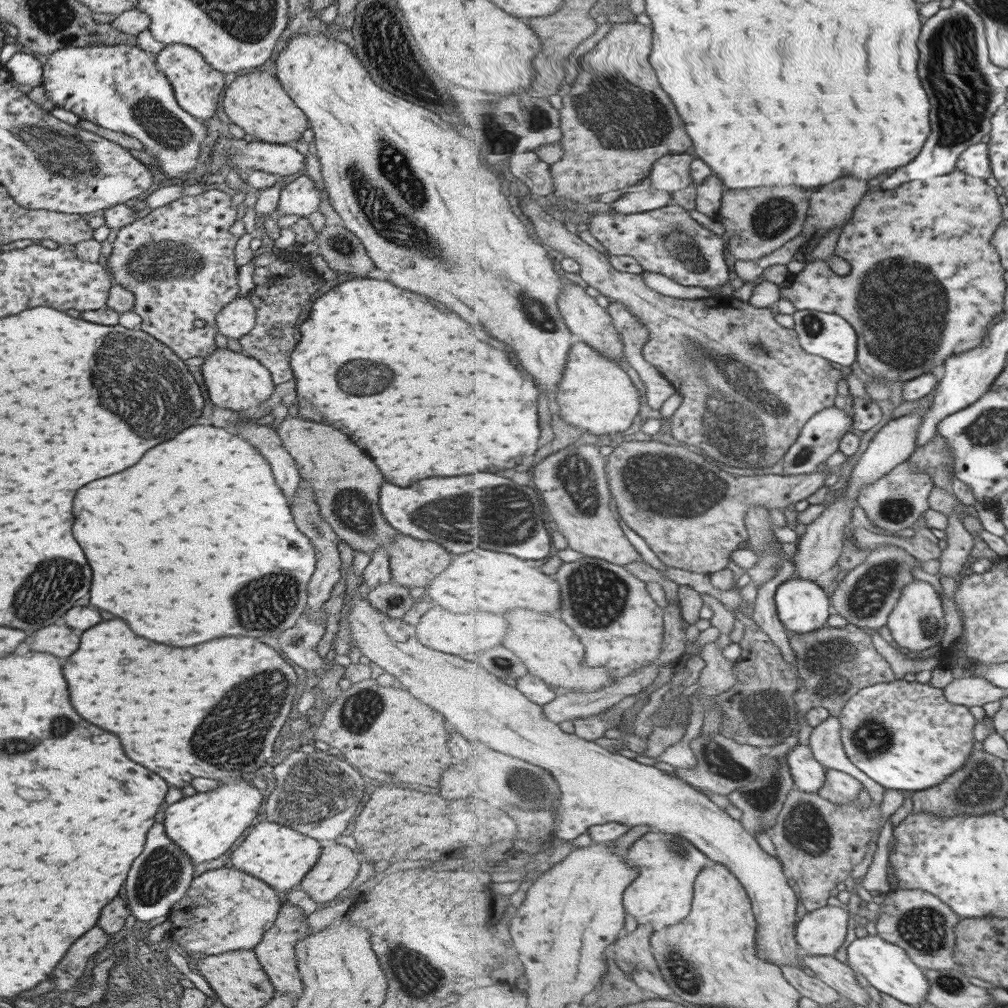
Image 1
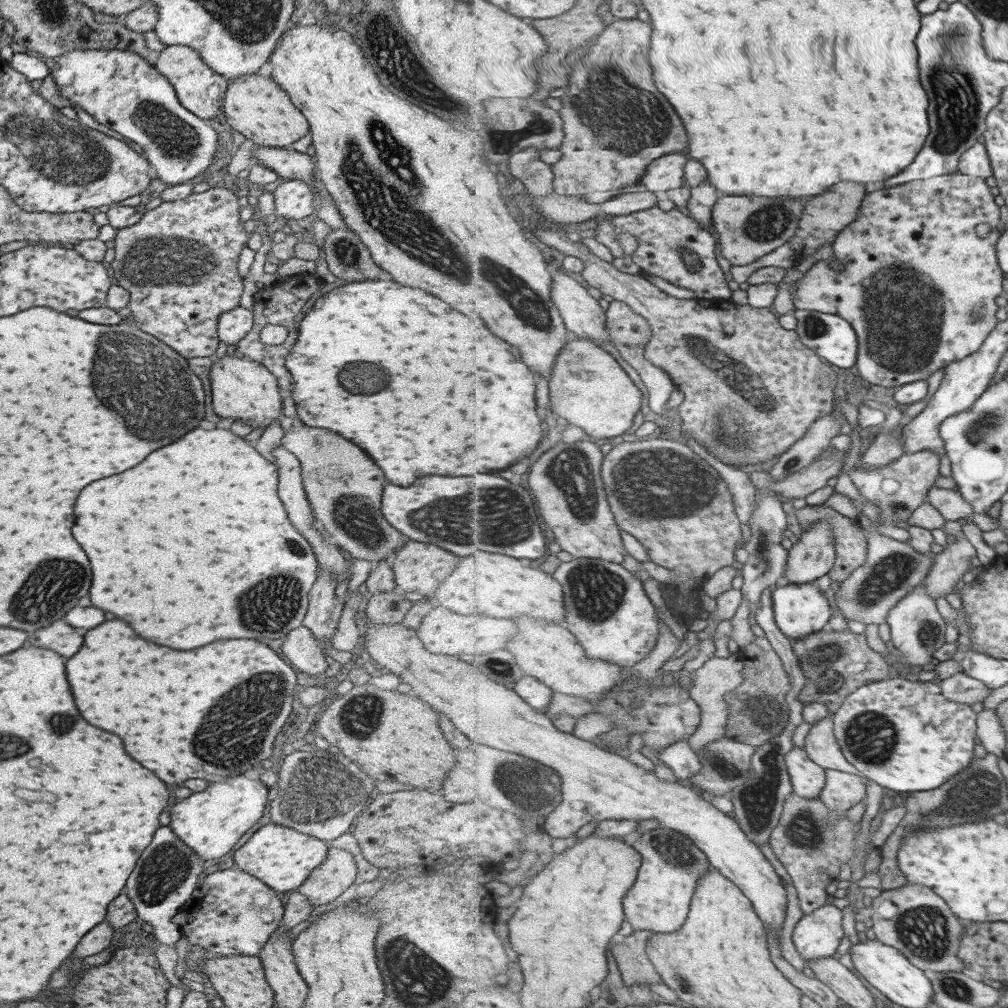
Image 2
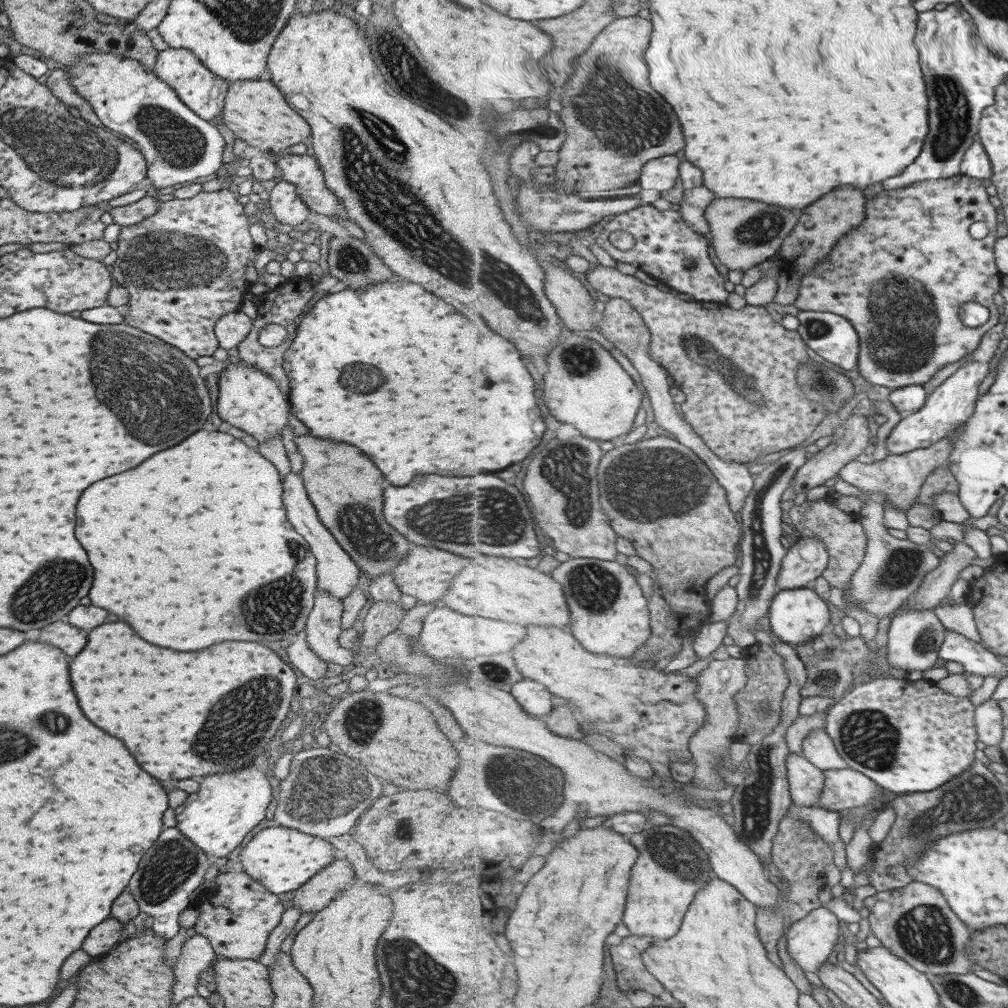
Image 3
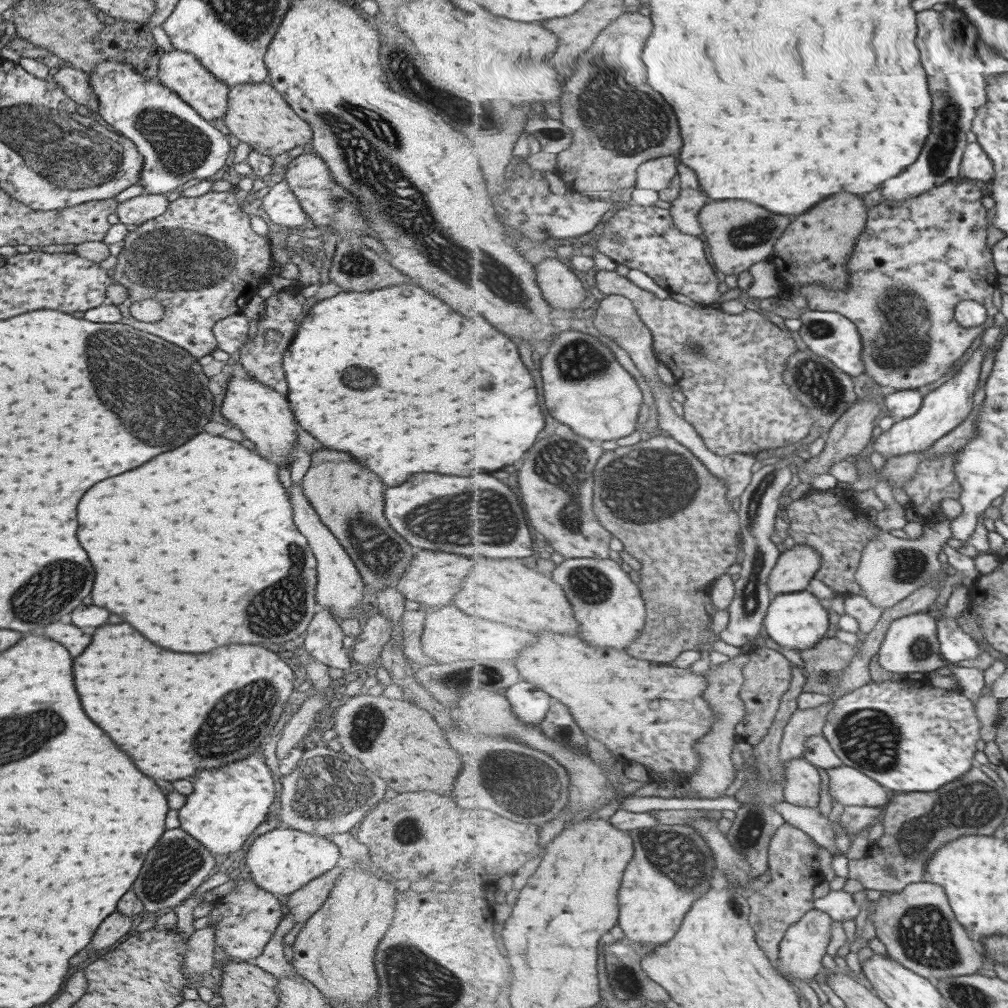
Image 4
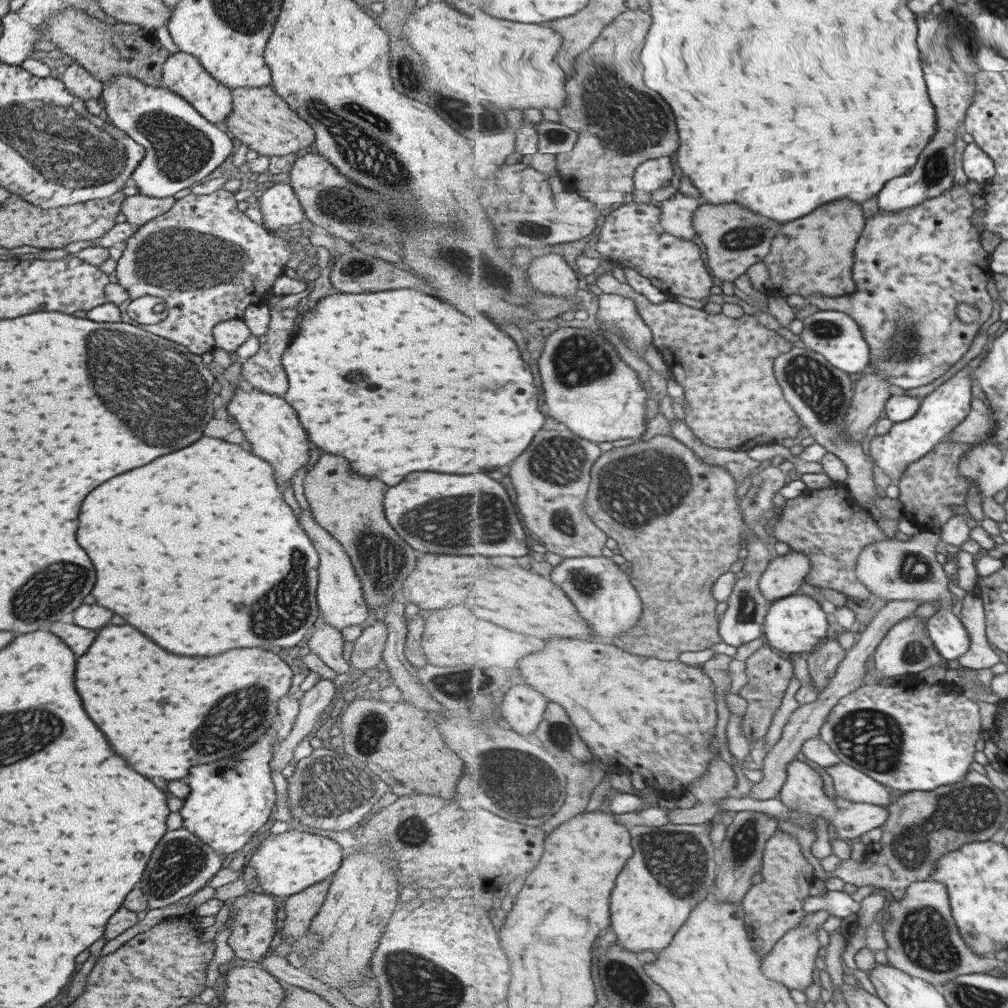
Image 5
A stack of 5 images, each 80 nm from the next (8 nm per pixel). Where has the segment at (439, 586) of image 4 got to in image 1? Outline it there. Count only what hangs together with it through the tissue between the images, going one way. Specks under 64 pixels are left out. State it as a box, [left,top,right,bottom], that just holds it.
[385,532,453,589]

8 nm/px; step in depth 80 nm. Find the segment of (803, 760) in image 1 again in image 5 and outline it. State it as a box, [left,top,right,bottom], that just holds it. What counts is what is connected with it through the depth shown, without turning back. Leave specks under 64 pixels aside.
[779,760,889,842]

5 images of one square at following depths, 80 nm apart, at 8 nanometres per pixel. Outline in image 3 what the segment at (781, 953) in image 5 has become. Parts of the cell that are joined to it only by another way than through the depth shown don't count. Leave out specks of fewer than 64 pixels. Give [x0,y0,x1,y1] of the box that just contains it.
[787,907,841,973]

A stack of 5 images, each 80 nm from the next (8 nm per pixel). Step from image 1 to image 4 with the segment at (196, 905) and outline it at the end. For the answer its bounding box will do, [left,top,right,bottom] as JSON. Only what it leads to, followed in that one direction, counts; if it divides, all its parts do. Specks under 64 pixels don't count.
[208,870,284,962]

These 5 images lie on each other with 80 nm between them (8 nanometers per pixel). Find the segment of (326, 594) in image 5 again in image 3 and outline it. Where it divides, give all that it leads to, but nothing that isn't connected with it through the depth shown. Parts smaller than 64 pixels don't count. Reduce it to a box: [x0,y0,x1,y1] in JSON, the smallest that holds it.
[281,471,359,601]

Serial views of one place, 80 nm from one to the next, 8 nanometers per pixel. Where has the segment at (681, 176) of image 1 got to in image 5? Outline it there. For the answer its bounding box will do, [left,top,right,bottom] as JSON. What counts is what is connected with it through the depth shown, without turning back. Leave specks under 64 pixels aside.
[635,156,673,196]

